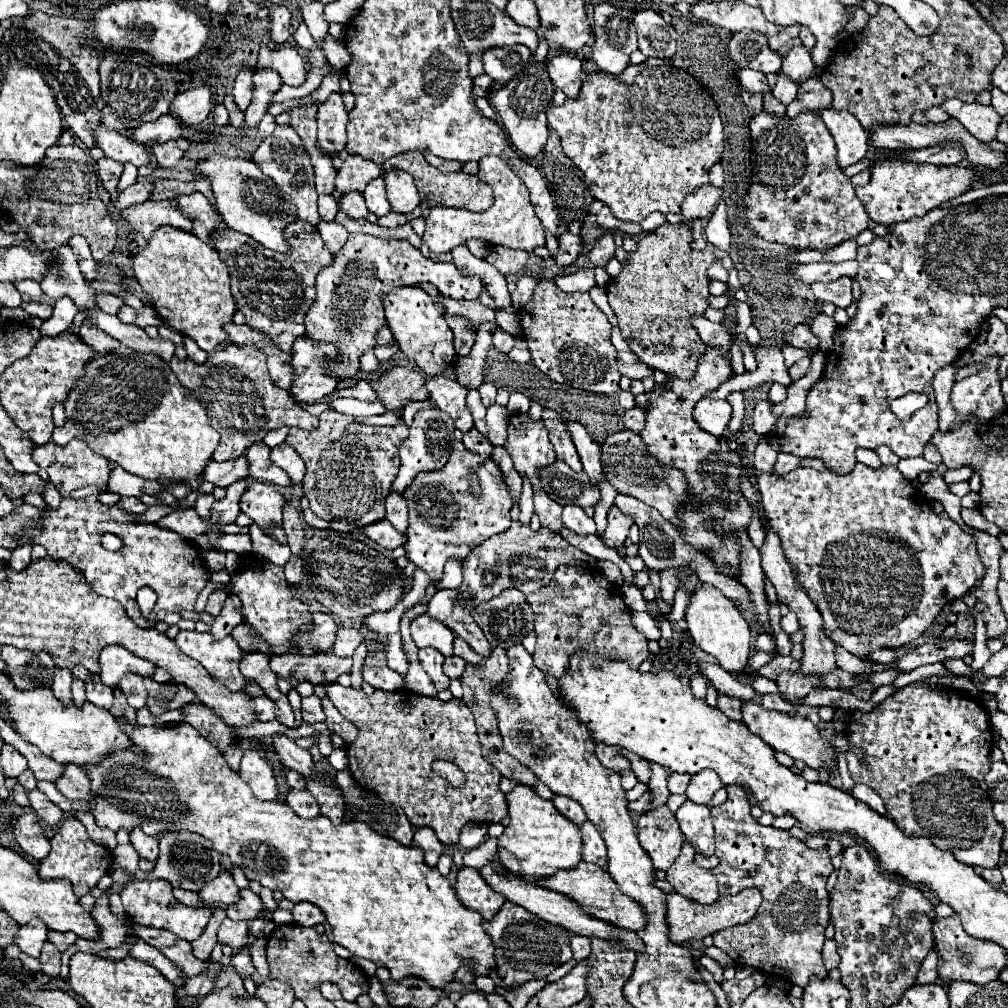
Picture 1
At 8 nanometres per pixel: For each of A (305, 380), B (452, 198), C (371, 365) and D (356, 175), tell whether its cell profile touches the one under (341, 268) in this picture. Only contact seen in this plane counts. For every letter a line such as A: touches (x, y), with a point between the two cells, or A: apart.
A: touches (329, 363)
B: apart
C: touches (362, 355)
D: apart

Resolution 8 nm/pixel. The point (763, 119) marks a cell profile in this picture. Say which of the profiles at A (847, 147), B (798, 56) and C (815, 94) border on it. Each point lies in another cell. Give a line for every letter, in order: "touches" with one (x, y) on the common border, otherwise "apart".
A: touches (833, 140)
B: apart
C: touches (801, 111)

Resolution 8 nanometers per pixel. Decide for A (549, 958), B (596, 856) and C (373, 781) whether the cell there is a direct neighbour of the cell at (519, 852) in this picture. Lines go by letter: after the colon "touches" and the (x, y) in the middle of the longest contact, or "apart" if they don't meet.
A: apart
B: touches (581, 843)
C: touches (506, 805)

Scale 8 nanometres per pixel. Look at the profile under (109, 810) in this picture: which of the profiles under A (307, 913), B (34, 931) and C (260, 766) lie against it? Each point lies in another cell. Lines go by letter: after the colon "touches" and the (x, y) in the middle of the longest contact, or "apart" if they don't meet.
A: touches (314, 905)
B: apart
C: touches (252, 790)

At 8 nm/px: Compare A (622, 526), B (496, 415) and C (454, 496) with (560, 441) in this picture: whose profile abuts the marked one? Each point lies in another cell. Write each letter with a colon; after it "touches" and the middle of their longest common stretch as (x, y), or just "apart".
A: apart
B: apart
C: apart

